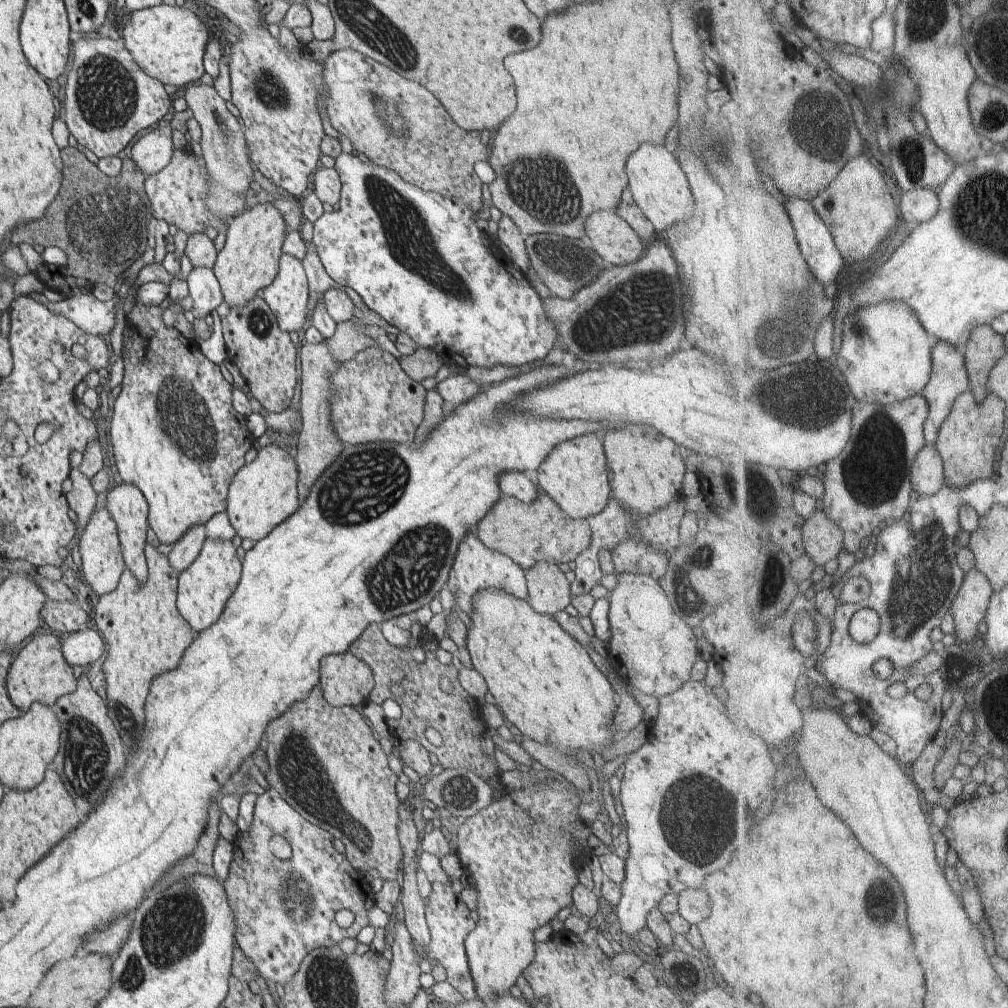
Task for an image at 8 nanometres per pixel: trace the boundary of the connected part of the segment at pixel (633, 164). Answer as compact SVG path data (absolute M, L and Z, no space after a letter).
M642 144L628 160L626 174L629 178L629 188L635 203L644 216L655 226L657 234L665 235L666 229L682 222L692 212L692 194L686 182L684 172L680 170L674 156L664 146Z

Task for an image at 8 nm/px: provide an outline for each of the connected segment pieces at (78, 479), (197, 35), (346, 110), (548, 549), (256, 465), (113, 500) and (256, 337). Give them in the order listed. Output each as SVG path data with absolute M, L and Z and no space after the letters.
M79 468L71 469L69 478L73 482L73 488L66 498L69 507L76 513L77 523L75 526L80 534L91 514L95 512L97 494L92 488L90 479Z
M162 3L132 11L121 19L120 29L126 50L130 52L134 62L142 72L163 85L170 84L181 91L188 82L194 82L204 74L203 58L212 30L189 9Z
M352 49L332 51L322 65L321 76L327 95L330 122L341 135L352 141L356 154L363 152L372 164L395 170L407 183L453 201L464 201L480 214L482 182L473 166L477 161L488 160L490 154L490 148L482 142L480 131L468 132L460 128L427 88L361 52Z
M536 483L537 497L529 503L511 496L500 497L476 526L478 538L493 551L509 556L525 571L542 561L574 562L590 546L591 531L585 518L570 518Z
M275 443L262 447L253 462L245 463L236 473L229 486L226 512L236 535L254 542L266 538L300 508L302 502L299 500L298 483L295 458Z
M123 482L110 488L106 498L105 508L117 524L126 569L130 569L139 582L143 583L148 578L149 573L147 556L145 555L146 532L148 532L149 526L147 519L149 504L146 497L135 484Z
M260 294L256 295L249 303L242 307L232 307L230 313L221 320L223 328L223 337L227 350L227 358L232 364L238 366L240 374L250 388L250 393L266 408L270 413L282 412L291 406L290 400L294 396L294 386L296 386L296 378L298 378L298 349L299 345L294 342L294 338L290 333L284 332L278 326L276 315L268 306L268 303Z

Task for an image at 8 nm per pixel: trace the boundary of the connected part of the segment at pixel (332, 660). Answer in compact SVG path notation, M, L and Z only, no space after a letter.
M349 650L339 655L323 656L319 671L323 697L333 707L364 705L374 688L368 662Z

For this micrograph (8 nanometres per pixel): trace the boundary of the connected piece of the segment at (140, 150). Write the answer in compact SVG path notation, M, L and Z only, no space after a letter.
M170 125L152 129L132 146L130 158L146 178L160 172L170 162L175 149L172 131Z

